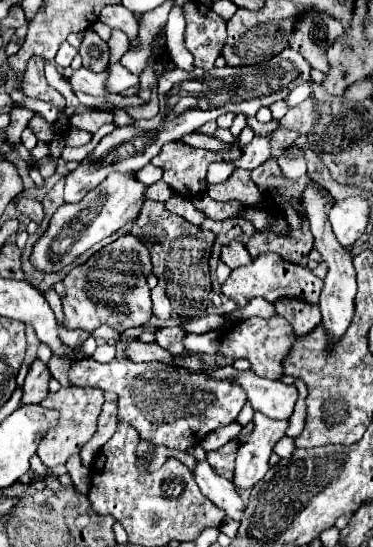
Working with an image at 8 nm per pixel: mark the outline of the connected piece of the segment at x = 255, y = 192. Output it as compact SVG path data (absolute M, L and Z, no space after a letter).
M234 170L232 176L222 182L208 188L208 196L218 202L230 202L238 200L246 206L264 206L264 194L258 190L258 186L250 180L250 170Z

